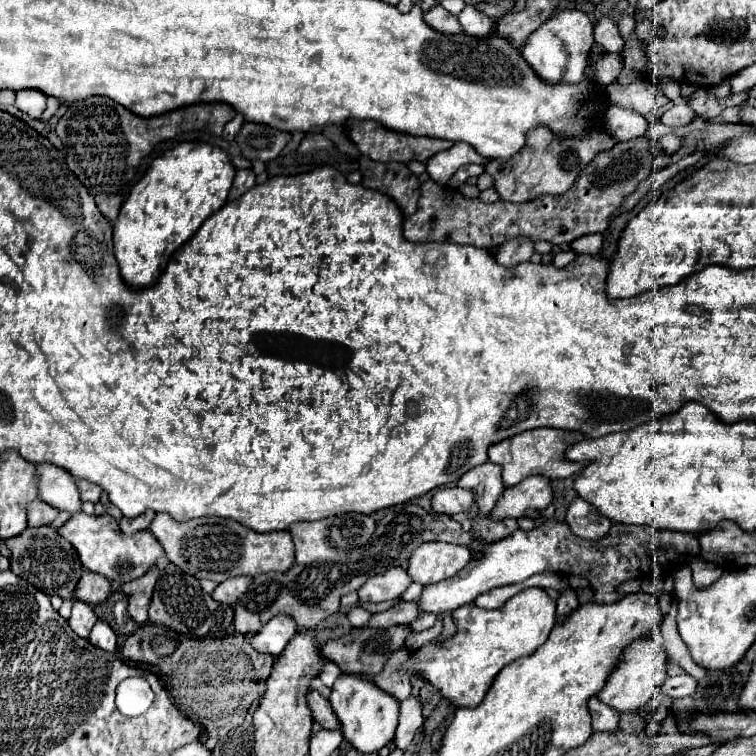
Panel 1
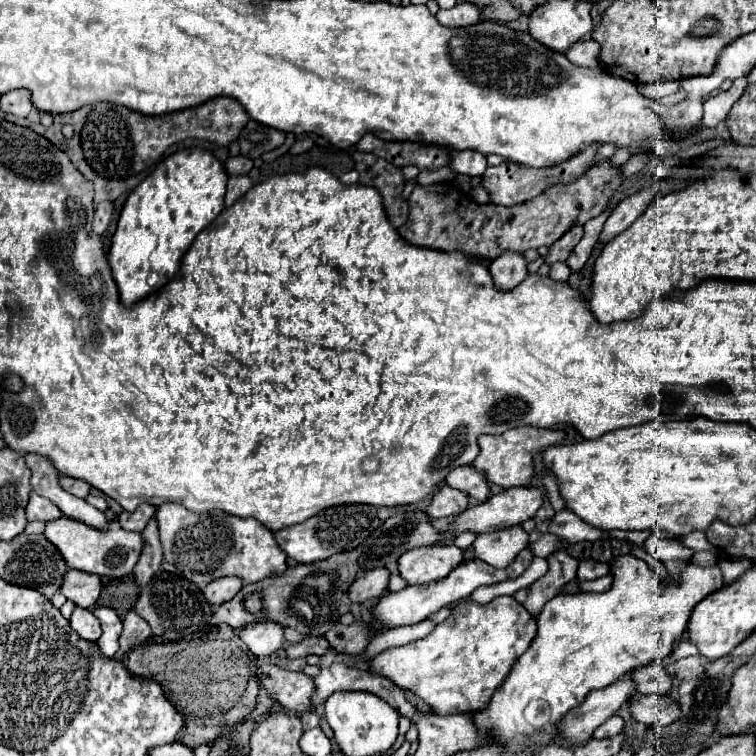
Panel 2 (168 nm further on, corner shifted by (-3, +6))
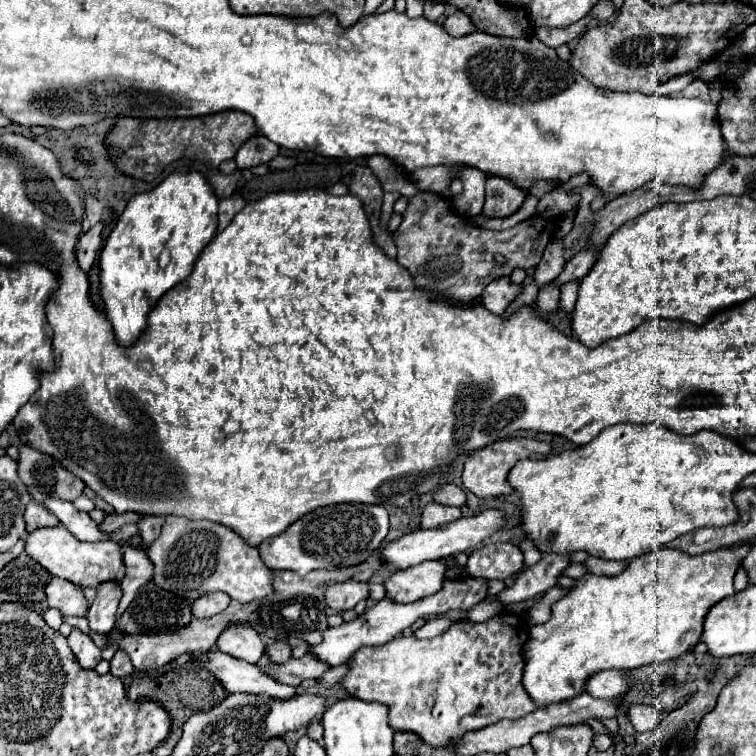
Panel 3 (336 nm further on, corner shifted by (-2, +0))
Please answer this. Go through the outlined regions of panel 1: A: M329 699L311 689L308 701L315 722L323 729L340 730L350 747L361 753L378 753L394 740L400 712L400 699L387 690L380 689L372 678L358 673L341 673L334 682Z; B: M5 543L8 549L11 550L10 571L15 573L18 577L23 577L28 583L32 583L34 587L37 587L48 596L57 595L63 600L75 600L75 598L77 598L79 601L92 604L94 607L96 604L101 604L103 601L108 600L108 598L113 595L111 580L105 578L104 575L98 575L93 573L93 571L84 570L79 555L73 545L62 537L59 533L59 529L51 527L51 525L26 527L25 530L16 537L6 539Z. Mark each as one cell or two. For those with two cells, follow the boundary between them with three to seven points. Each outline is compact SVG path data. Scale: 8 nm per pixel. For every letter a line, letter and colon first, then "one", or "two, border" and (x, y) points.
A: two, border (329, 699), (332, 711), (340, 723), (340, 729)
B: two, border (83, 569), (74, 588), (76, 597)

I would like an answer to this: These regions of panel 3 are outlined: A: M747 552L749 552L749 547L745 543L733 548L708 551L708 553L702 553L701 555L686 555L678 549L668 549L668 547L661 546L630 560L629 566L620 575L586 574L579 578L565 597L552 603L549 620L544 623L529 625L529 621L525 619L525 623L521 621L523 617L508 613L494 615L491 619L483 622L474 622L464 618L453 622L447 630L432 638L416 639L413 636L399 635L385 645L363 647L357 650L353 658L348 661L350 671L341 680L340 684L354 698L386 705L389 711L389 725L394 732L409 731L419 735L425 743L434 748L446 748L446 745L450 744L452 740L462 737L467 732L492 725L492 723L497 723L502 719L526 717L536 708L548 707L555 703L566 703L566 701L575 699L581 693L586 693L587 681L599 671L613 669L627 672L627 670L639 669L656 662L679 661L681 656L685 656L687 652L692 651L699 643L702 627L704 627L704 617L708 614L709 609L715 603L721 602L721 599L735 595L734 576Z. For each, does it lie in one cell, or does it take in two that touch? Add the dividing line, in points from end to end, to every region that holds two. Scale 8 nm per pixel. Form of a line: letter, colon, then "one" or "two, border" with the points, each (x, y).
A: two, border (529, 625), (527, 640), (522, 648), (524, 665), (521, 683), (536, 707)

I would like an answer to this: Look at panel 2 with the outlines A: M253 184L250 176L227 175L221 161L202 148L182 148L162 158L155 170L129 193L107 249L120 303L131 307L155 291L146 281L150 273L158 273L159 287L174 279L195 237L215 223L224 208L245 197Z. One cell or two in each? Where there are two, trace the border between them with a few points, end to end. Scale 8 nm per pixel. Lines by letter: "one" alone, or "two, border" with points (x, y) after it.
A: two, border (228, 175), (224, 193), (225, 207)

